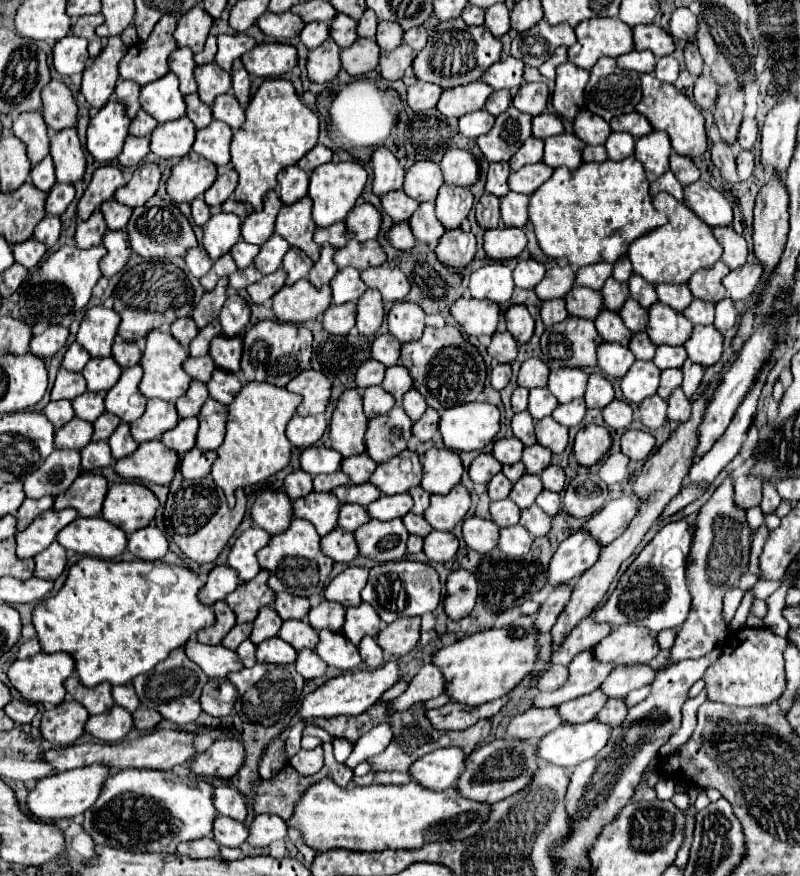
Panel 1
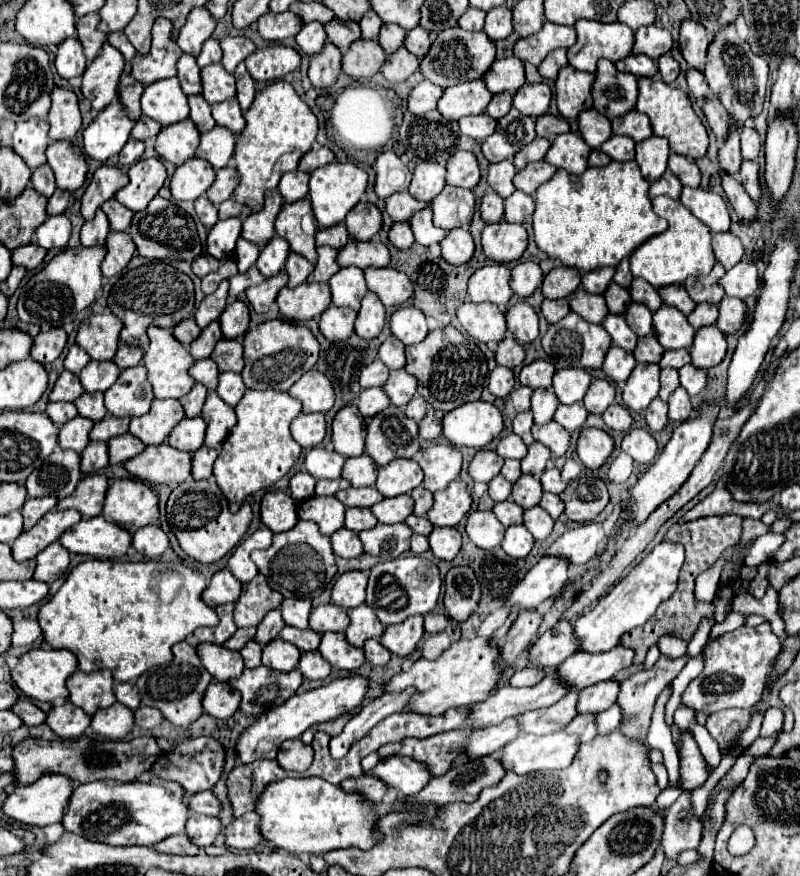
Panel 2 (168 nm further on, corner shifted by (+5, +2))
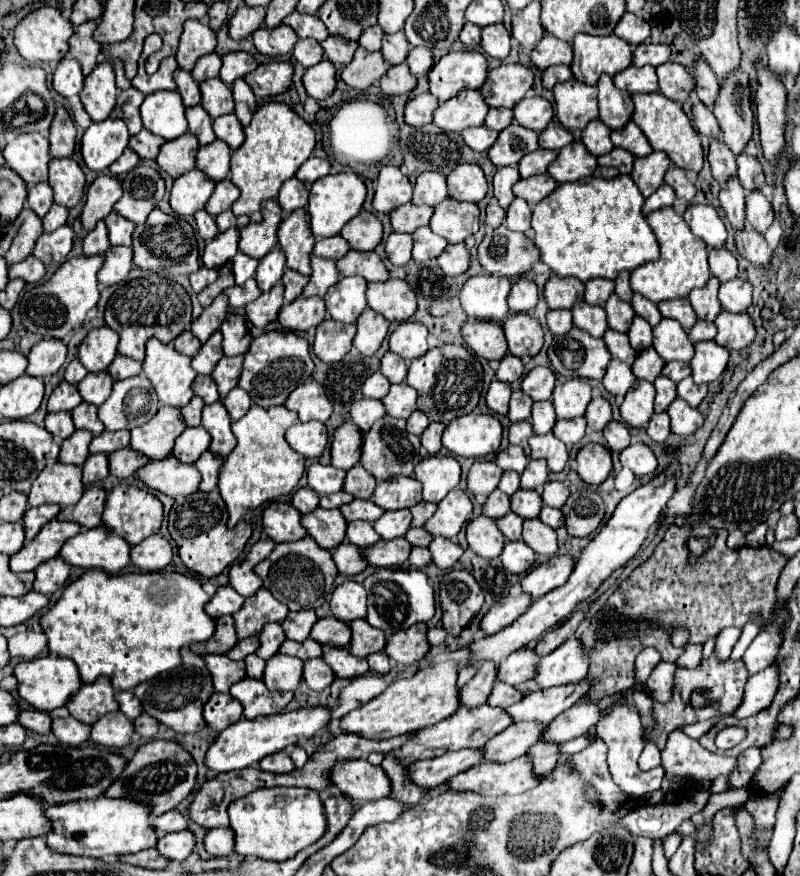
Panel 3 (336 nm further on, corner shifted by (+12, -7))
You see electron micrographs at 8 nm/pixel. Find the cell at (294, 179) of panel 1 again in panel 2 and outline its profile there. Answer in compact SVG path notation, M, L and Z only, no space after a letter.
M297 169L291 171L291 173L285 173L281 177L279 191L281 191L281 195L287 203L293 203L293 201L299 201L299 199L307 197L307 193L309 193L309 175L303 173L303 171L297 171Z

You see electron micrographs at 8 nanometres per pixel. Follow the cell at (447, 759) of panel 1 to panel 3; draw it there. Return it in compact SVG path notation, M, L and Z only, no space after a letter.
M364 758L336 764L330 776L334 786L352 802L380 800L388 798L392 792L390 778L382 770L382 766L372 766Z

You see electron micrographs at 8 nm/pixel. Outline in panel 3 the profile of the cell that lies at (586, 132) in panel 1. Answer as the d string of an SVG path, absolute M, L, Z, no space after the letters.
M592 120L582 130L582 144L594 156L602 156L604 152L610 152L614 148L610 142L610 128L606 124L602 124L600 120Z

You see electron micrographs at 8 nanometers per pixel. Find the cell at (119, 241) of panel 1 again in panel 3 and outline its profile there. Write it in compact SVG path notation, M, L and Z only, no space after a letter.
M110 246L104 254L104 264L98 272L98 282L104 286L118 284L126 280L128 272L132 268L132 248L128 246Z

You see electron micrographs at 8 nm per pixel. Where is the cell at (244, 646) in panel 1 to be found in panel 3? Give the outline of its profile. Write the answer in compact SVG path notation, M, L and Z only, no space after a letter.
M248 654L246 658L244 658L244 664L246 664L246 674L250 676L250 678L262 678L262 674L264 674L264 660L260 660L256 654Z

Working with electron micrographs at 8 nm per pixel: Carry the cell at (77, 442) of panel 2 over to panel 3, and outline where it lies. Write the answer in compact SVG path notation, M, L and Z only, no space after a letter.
M76 430L70 438L66 438L60 446L60 462L82 466L88 456L88 444L92 434L88 430Z

